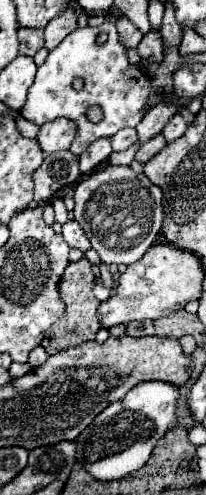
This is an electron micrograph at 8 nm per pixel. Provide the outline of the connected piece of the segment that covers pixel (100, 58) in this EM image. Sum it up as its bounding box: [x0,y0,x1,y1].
[20,20,164,156]

